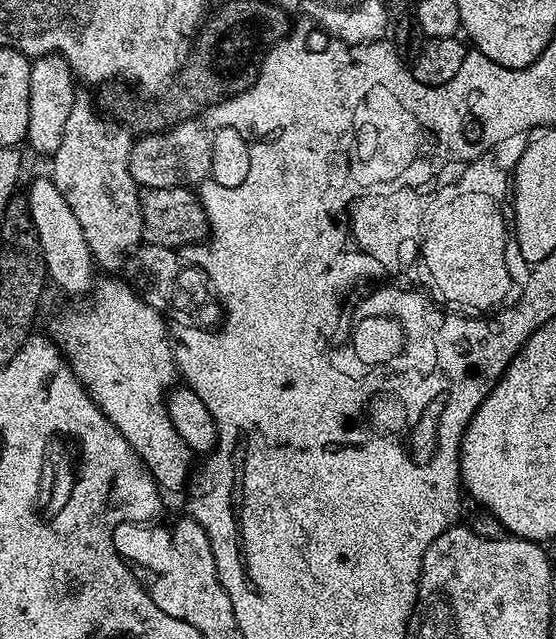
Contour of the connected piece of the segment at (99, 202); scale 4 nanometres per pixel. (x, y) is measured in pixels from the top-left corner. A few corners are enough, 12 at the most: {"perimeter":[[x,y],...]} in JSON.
{"perimeter":[[81,96],[51,177],[94,263],[145,229],[134,139]]}

